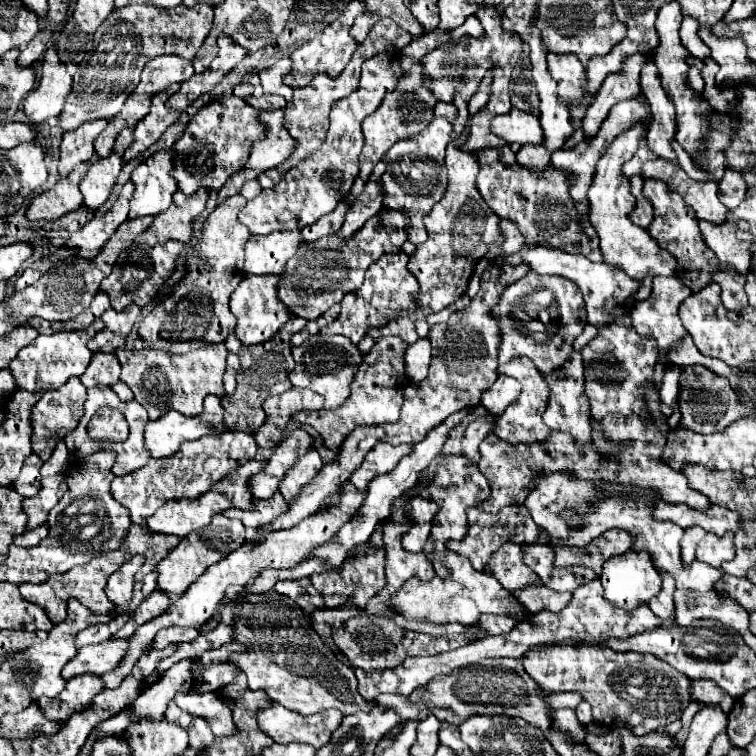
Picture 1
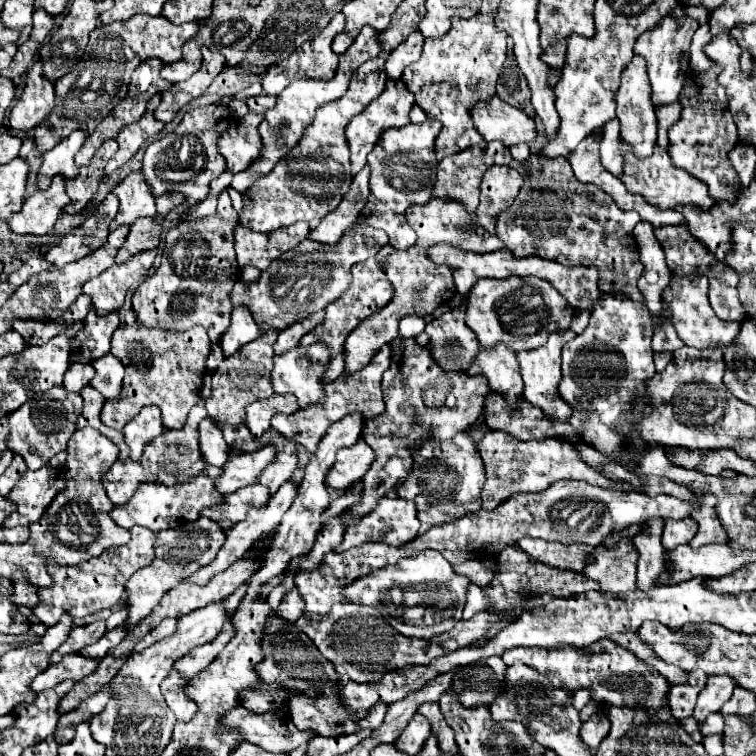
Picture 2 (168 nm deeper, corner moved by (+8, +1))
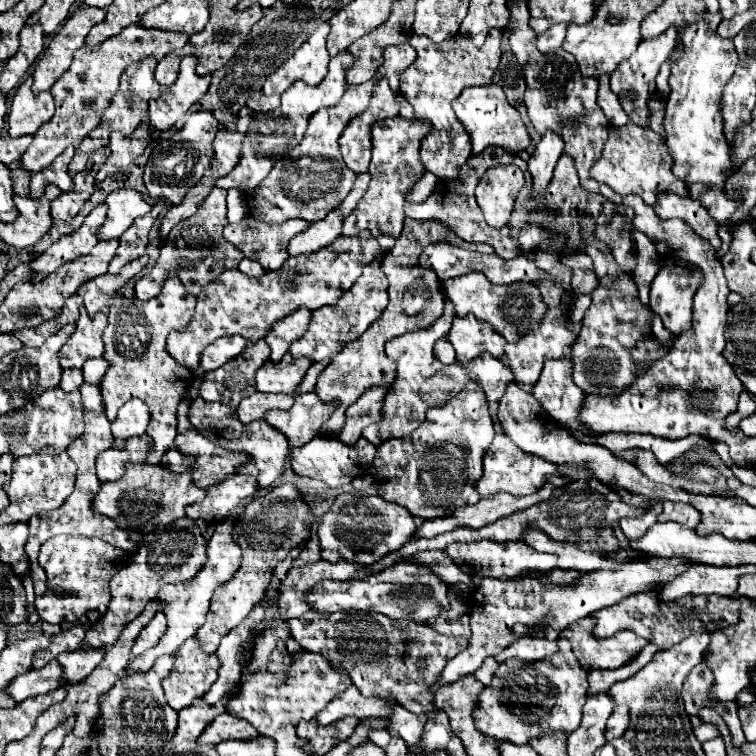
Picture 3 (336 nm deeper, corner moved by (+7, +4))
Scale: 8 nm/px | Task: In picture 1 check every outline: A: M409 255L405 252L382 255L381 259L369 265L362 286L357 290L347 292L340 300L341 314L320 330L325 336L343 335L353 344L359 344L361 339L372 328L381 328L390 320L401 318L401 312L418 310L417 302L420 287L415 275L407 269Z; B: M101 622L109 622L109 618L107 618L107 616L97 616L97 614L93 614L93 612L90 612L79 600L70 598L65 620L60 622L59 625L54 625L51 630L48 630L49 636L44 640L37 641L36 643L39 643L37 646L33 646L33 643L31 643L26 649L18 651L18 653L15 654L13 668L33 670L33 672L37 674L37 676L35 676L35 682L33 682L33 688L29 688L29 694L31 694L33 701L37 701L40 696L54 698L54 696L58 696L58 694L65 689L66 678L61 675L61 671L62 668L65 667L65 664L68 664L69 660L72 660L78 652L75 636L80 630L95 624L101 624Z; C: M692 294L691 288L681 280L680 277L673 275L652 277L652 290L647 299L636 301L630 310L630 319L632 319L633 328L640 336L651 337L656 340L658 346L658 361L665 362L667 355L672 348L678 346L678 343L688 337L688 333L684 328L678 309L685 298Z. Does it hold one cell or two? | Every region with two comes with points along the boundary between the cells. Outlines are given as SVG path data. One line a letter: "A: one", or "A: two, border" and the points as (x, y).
A: one
B: one
C: one

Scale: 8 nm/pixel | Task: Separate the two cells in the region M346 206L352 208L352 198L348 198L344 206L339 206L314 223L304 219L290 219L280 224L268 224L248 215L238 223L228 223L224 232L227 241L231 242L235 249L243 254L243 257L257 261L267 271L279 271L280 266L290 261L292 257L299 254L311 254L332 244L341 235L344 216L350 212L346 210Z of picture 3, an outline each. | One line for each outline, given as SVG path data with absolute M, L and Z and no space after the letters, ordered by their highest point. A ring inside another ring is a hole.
M348 198L344 206L332 210L324 218L310 223L307 230L293 236L288 244L290 258L299 254L311 254L332 244L341 235L344 216L350 212L346 206L352 208L352 198Z
M248 215L238 223L228 223L224 232L227 241L231 242L235 249L243 254L243 257L257 261L267 271L279 271L284 262L291 260L288 252L290 239L307 230L309 226L310 223L304 219L290 219L280 224L268 224Z

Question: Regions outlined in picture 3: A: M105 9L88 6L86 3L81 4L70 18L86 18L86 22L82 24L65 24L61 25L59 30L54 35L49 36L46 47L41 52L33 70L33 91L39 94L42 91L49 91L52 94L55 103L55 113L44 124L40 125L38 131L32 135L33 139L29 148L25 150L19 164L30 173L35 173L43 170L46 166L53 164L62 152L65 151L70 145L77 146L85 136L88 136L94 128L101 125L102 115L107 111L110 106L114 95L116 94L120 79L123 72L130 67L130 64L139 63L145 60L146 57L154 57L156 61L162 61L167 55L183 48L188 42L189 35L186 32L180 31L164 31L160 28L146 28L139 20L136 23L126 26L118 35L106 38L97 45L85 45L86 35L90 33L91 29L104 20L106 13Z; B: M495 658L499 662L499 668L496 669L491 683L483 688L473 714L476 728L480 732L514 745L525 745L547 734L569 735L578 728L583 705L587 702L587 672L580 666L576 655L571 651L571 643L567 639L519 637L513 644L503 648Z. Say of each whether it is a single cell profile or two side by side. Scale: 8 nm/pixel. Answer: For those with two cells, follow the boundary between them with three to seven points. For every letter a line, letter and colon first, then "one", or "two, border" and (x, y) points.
A: two, border (84, 45), (82, 44), (74, 51), (72, 61), (66, 71), (52, 83), (49, 90)
B: two, border (557, 640), (558, 649), (543, 659), (529, 661), (508, 657), (499, 663)

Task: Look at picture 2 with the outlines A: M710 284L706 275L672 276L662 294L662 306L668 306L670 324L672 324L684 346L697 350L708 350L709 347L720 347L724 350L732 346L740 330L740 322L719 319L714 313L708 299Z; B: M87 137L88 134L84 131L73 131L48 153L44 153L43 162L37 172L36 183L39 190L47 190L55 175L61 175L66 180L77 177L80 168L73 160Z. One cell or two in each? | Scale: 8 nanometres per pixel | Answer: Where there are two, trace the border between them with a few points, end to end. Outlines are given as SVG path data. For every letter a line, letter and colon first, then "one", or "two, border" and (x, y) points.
A: one
B: one

